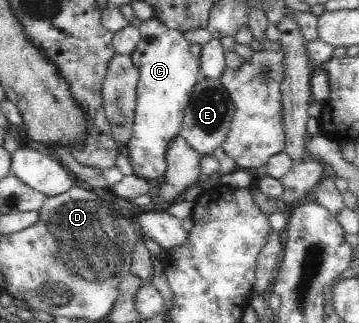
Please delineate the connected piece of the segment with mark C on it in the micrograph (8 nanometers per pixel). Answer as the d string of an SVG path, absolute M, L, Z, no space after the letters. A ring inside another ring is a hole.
M155 17L141 21L138 29L140 41L130 54L139 71L136 107L126 147L135 176L155 180L164 176L167 170L166 150L170 141L179 136L184 112L200 74L200 60L191 53L184 31L167 28Z

